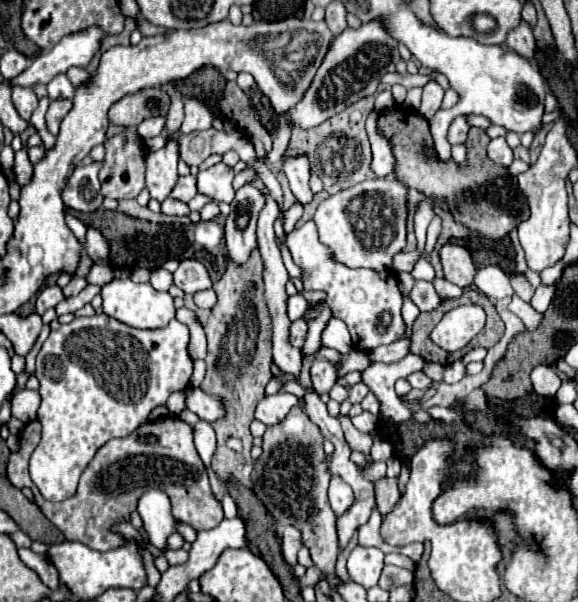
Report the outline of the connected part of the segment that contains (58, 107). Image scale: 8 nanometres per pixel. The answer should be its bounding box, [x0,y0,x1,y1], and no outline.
[45,100,71,136]

